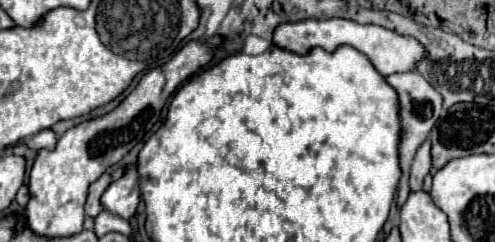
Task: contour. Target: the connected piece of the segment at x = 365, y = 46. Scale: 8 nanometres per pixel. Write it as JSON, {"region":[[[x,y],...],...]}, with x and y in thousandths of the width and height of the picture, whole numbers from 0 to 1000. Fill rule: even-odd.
{"region":[[[663,74],[663,83],[606,83],[606,91],[578,91],[566,99],[554,124],[554,182],[586,207],[586,215],[602,215],[602,223],[618,223],[626,198],[646,190],[659,215],[675,215],[687,190],[711,190],[723,215],[739,223],[743,248],[752,256],[752,273],[772,306],[796,306],[796,298],[824,298],[836,289],[836,256],[853,240],[857,207],[848,190],[844,165],[828,157],[828,149],[812,149],[800,140],[792,124],[780,124],[772,107],[756,107],[756,99],[727,99],[715,83],[699,83],[699,74]]]}

